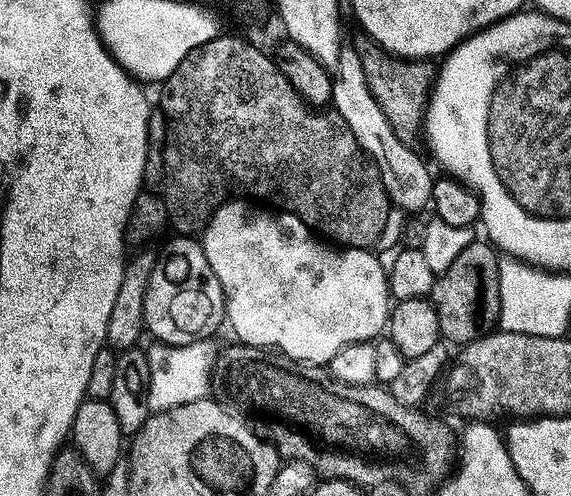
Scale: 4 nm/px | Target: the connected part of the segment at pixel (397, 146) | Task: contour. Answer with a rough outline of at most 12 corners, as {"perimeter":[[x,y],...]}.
{"perimeter":[[344,47],[333,108],[378,166],[392,205],[432,205],[435,176],[393,132]]}

